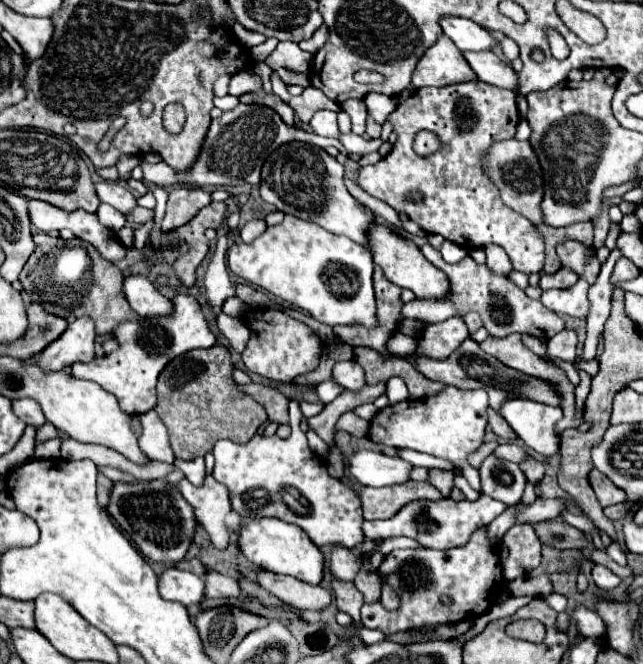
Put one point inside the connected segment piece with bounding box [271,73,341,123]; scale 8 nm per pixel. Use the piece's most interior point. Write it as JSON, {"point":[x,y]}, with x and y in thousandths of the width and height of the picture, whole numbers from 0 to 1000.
{"point":[485,149]}

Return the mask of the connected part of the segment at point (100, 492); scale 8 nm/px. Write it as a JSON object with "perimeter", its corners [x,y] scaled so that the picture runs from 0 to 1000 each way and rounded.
{"perimeter":[[[154,712],[151,715],[151,755],[160,765],[166,764],[166,752],[170,752],[173,736],[176,736],[173,724],[166,724],[166,718]]]}

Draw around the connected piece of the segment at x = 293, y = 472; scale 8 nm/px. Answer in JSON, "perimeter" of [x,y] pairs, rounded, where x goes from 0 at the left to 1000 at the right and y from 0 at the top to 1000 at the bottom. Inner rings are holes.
{"perimeter":[[[453,602],[448,620],[454,651],[453,658],[446,661],[437,661],[431,655],[418,655],[418,658],[397,655],[384,670],[372,670],[362,664],[337,664],[331,673],[331,685],[334,685],[331,718],[356,733],[362,770],[369,770],[375,779],[397,779],[397,782],[434,779],[446,788],[468,794],[490,821],[537,821],[543,827],[561,821],[568,809],[561,800],[565,776],[561,776],[561,755],[555,742],[537,727],[512,718],[505,697],[496,694],[490,682],[484,682],[477,670],[477,658],[467,643],[471,623],[465,604]]]}

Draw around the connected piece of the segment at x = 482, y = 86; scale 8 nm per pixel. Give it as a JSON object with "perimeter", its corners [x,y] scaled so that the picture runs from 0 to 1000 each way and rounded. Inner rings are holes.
{"perimeter":[[[739,119],[695,131],[655,131],[617,158],[605,182],[611,185],[617,212],[608,230],[589,245],[555,258],[555,279],[608,309],[617,321],[630,321],[664,351],[683,351],[723,375],[745,375],[760,366],[779,369],[795,387],[801,408],[820,414],[841,411],[844,357],[826,333],[779,303],[776,288],[754,267],[745,245],[764,215],[801,203],[807,167],[798,137]],[[655,194],[677,200],[686,212],[686,221],[661,236],[642,224],[642,209]],[[636,288],[655,288],[661,294],[658,306],[633,303],[630,291]]]}

